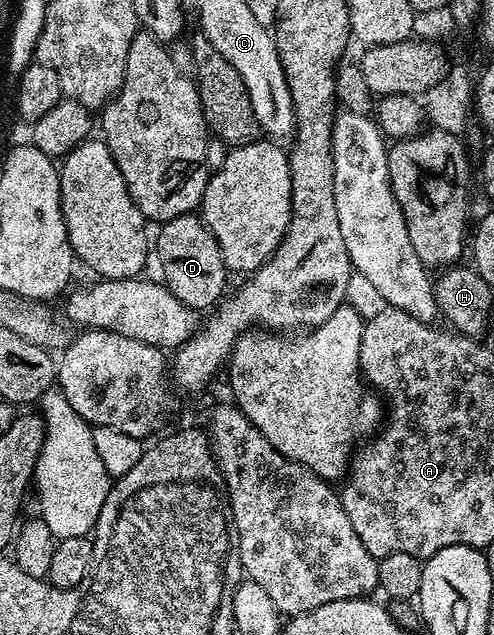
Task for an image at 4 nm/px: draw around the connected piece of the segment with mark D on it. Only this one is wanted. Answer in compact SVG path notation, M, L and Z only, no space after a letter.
M196 213L183 215L161 222L159 227L160 232L154 235L154 255L155 258L156 255L160 258L160 267L164 270L164 276L162 276L164 286L170 289L170 293L174 293L174 297L178 297L178 301L182 301L182 305L191 307L197 313L204 313L215 308L225 294L224 282L230 278L230 272L222 261L222 249L218 249L218 241L214 241L203 218Z

